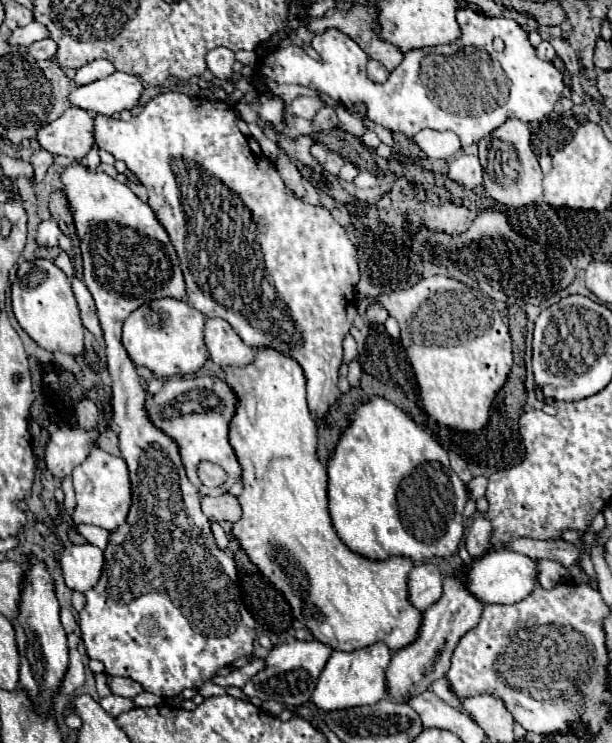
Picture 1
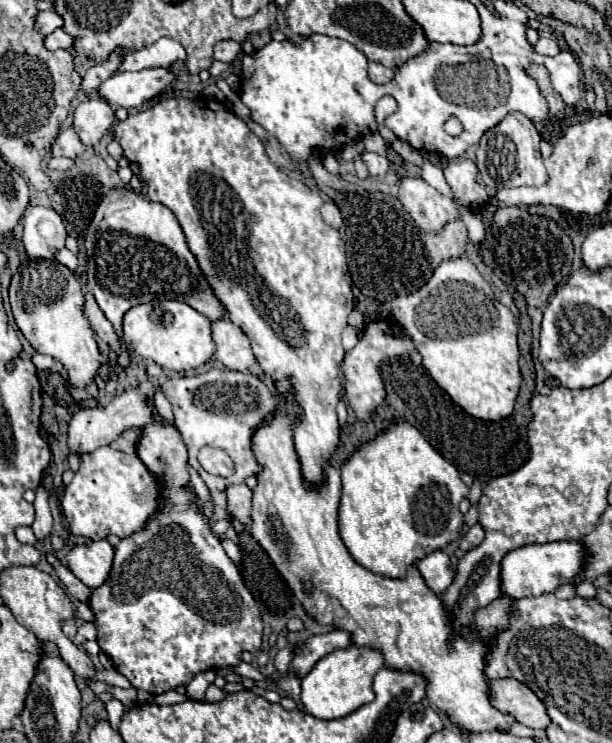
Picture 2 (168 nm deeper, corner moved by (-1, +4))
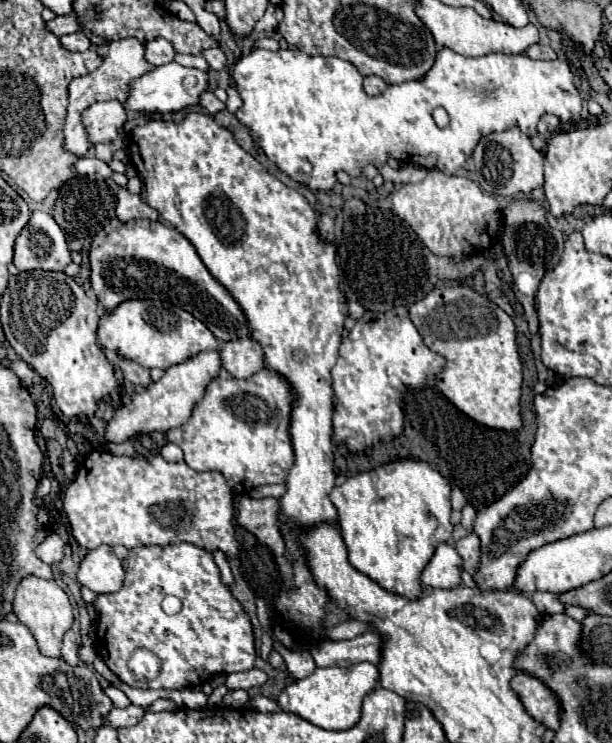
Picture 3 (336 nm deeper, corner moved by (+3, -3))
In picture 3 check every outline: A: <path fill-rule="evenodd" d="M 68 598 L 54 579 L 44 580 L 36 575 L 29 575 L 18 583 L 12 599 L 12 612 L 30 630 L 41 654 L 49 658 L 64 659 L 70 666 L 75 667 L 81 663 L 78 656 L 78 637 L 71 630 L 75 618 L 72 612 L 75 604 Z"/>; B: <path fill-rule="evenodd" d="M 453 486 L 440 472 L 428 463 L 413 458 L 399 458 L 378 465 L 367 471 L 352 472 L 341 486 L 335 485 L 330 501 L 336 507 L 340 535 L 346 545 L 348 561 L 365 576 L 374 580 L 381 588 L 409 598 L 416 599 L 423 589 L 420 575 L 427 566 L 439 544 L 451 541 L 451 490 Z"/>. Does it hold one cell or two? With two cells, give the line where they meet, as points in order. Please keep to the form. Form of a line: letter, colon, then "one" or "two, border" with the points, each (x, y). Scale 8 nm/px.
A: two, border (70, 629), (62, 636), (60, 648), (62, 658)
B: one

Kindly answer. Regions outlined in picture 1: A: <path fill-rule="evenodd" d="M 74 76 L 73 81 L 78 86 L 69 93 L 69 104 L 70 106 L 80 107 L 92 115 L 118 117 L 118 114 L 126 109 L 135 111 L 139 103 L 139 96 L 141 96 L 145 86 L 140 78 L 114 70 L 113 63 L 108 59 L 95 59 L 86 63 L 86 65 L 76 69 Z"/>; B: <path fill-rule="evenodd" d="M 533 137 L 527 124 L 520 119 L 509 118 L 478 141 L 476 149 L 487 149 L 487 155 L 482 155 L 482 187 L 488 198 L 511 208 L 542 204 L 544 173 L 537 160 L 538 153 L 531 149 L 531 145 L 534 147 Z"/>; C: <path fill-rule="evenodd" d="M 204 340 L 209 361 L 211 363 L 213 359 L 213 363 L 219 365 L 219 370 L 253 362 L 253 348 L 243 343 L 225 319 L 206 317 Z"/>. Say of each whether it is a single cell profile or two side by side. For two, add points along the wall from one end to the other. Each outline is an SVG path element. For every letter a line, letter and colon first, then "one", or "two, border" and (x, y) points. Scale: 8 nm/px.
A: two, border (114, 72), (103, 78), (97, 78), (87, 84), (80, 84), (78, 86)
B: one
C: one

